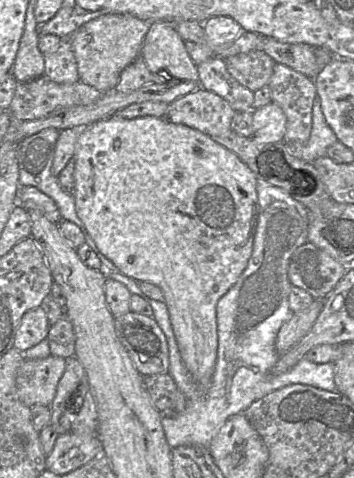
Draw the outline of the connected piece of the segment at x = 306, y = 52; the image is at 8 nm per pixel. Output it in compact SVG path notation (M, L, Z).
M271 37L264 38L263 50L272 59L313 79L322 69L315 48L304 43L284 43Z

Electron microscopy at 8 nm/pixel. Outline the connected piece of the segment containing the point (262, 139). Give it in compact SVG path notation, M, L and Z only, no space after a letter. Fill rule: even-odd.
M269 103L253 110L253 132L251 138L255 144L283 142L286 131L286 116L283 110L275 103Z

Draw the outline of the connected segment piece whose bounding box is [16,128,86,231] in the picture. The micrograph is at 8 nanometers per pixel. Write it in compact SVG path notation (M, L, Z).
M48 128L31 136L25 137L18 142L16 147L18 183L19 186L33 186L46 194L55 202L62 220L68 220L74 224L77 224L80 230L86 231L82 221L77 217L73 193L64 190L60 185L57 176L52 174L52 162L55 144L58 137L59 130L55 128Z

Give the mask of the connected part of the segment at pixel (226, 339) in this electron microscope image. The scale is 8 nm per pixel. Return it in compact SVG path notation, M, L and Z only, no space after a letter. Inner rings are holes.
M257 180L256 189L259 217L252 254L236 283L217 302L217 359L210 384L206 388L193 380L183 363L164 301L150 299L142 292L136 280L122 273L111 272L104 265L99 269L106 279L122 283L132 295L140 296L152 307L153 318L166 337L170 356L169 374L187 398L182 413L161 416L165 437L172 449L184 445L208 448L230 417L243 413L254 401L287 385L305 384L337 392L334 362L316 364L304 357L288 372L271 374L279 359L275 348L277 334L293 314L288 302L292 288L288 268L294 251L308 242L309 210L282 188Z

